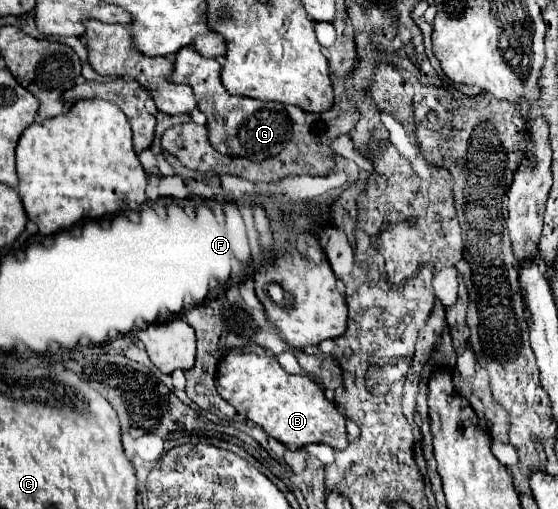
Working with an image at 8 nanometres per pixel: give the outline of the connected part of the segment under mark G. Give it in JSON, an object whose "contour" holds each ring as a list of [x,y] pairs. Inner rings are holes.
{"contour":[[[185,46],[175,54],[175,70],[171,82],[189,84],[197,96],[199,110],[207,116],[209,142],[211,146],[225,156],[239,156],[253,162],[263,162],[279,154],[293,136],[293,122],[279,102],[263,102],[251,98],[237,98],[225,90],[221,84],[221,64],[219,60],[201,56],[193,46]]]}

